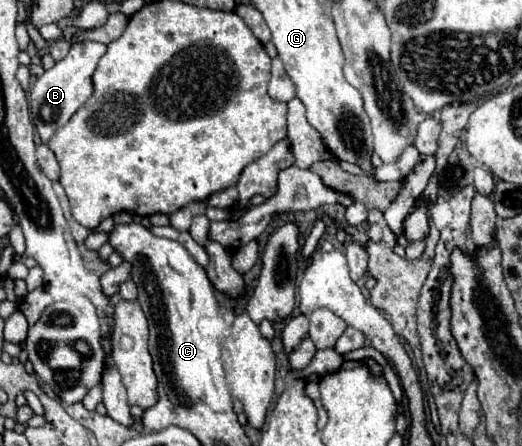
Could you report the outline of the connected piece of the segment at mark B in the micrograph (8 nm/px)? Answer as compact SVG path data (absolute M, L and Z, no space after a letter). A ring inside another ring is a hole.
M74 42L70 46L70 52L64 60L56 62L50 70L46 70L42 76L36 78L32 90L30 90L30 110L32 110L32 120L38 128L38 134L42 142L48 142L52 134L56 132L54 128L64 126L74 112L86 104L86 100L92 96L92 74L96 70L96 64L100 56L106 52L106 44L102 42Z

